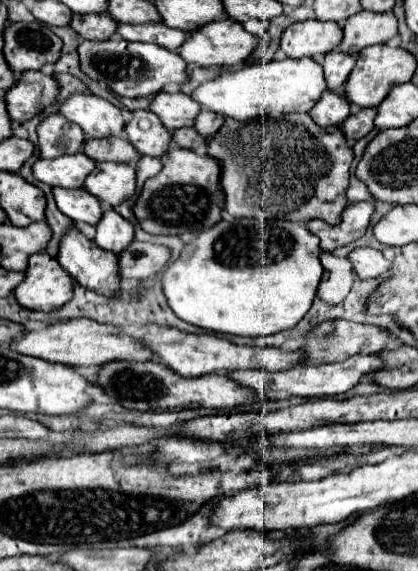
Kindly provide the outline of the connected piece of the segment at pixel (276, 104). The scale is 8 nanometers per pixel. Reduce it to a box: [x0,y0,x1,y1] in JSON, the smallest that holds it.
[191,58,327,120]

